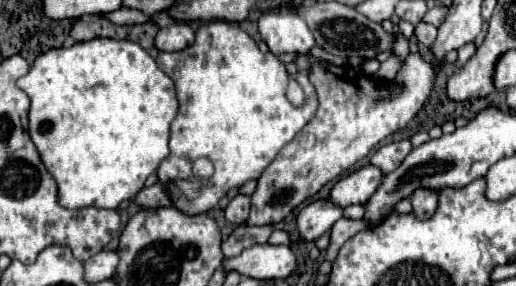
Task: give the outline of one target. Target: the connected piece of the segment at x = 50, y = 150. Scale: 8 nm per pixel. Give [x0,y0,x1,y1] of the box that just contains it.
[18,39,178,209]

